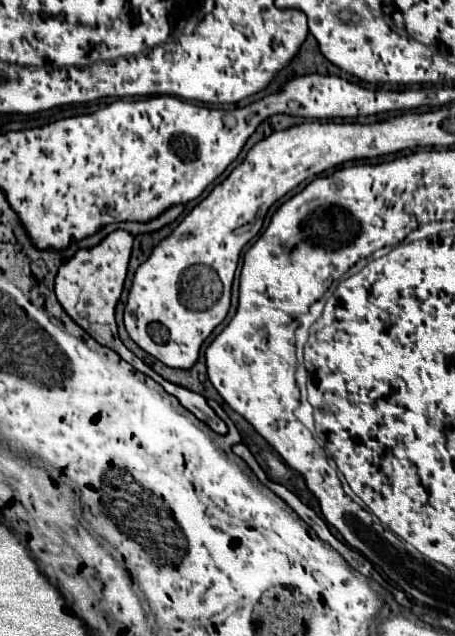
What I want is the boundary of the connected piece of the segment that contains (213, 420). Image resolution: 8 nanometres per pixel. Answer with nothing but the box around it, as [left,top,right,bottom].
[55,228,228,435]

